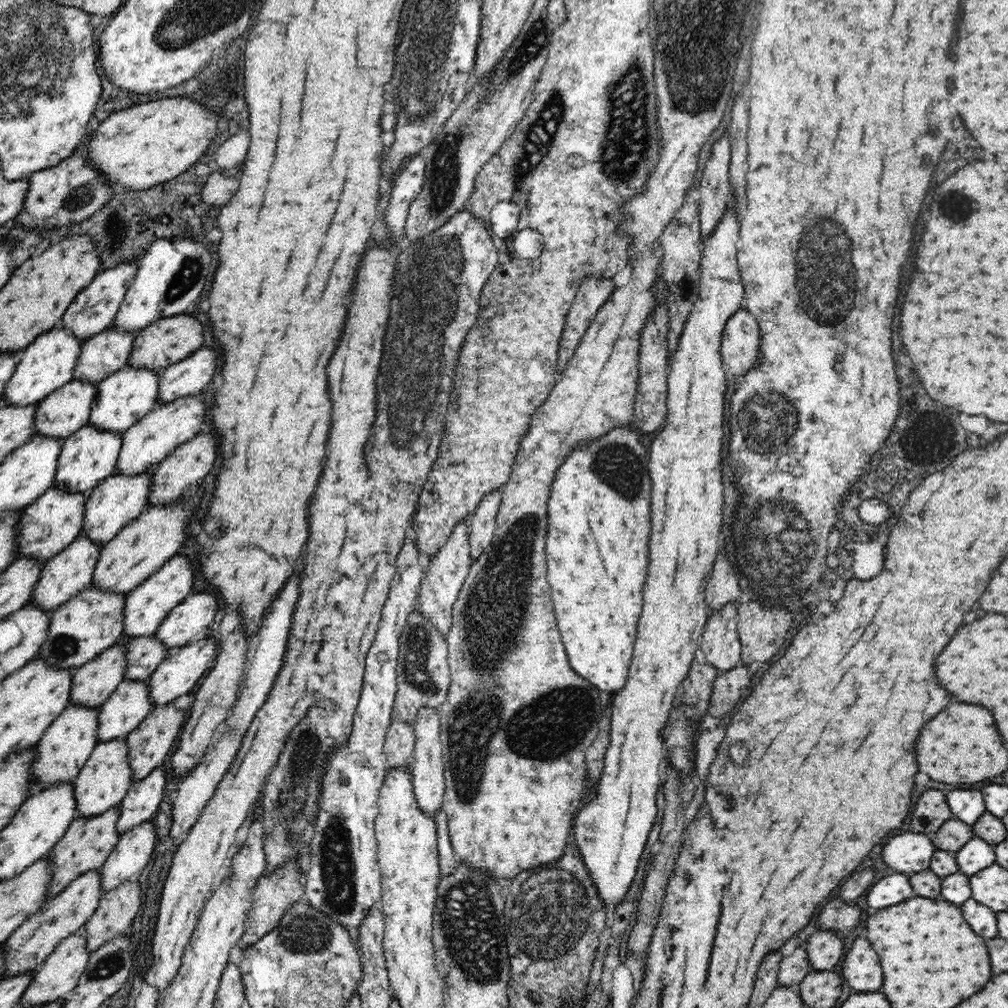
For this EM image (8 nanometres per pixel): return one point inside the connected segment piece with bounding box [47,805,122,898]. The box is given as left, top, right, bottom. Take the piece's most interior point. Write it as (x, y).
(88, 841)

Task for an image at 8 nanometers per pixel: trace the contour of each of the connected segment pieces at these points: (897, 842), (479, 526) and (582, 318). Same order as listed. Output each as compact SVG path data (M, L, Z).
M908 831L888 842L883 858L889 869L910 876L930 870L932 856L935 856L936 851L931 835Z
M500 490L488 494L468 519L467 535L470 545L469 559L472 563L478 560L480 554L492 542L495 531L495 518L501 500Z
M586 278L581 283L574 302L571 304L566 324L560 339L558 366L559 372L566 369L572 355L582 340L584 332L592 324L598 309L609 299L612 288L610 278Z

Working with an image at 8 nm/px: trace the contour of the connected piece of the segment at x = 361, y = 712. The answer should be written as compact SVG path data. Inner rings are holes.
M411 534L406 538L406 544L396 558L396 574L391 580L390 592L383 604L380 624L376 632L376 639L368 654L366 654L366 668L364 672L364 688L360 692L360 702L356 708L352 726L352 736L348 740L346 748L340 748L334 752L328 760L324 778L322 778L322 792L320 792L320 814L314 826L311 845L312 859L307 866L306 882L304 884L305 899L308 905L320 913L328 916L328 919L336 921L344 930L347 930L352 939L356 941L359 950L357 936L366 918L371 916L381 903L382 883L381 869L377 862L378 844L375 837L375 820L379 812L379 794L390 770L387 756L384 752L384 744L388 728L392 724L392 718L396 713L395 698L397 692L396 666L400 654L400 640L404 626L414 612L418 602L418 592L424 576L424 567L416 550L415 541Z

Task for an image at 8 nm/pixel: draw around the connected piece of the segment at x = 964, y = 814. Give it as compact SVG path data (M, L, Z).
M957 788L948 792L946 800L954 818L964 821L971 827L987 811L984 795L978 790L968 791Z

